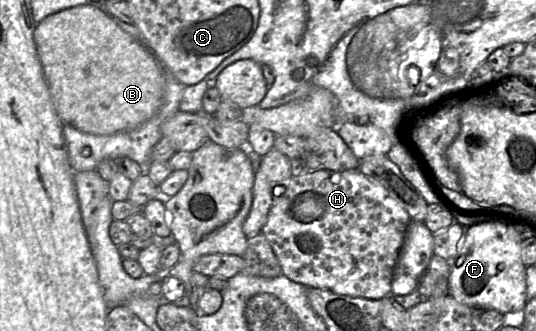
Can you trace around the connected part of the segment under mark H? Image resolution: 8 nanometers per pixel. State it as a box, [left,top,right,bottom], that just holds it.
[262,170,411,299]

